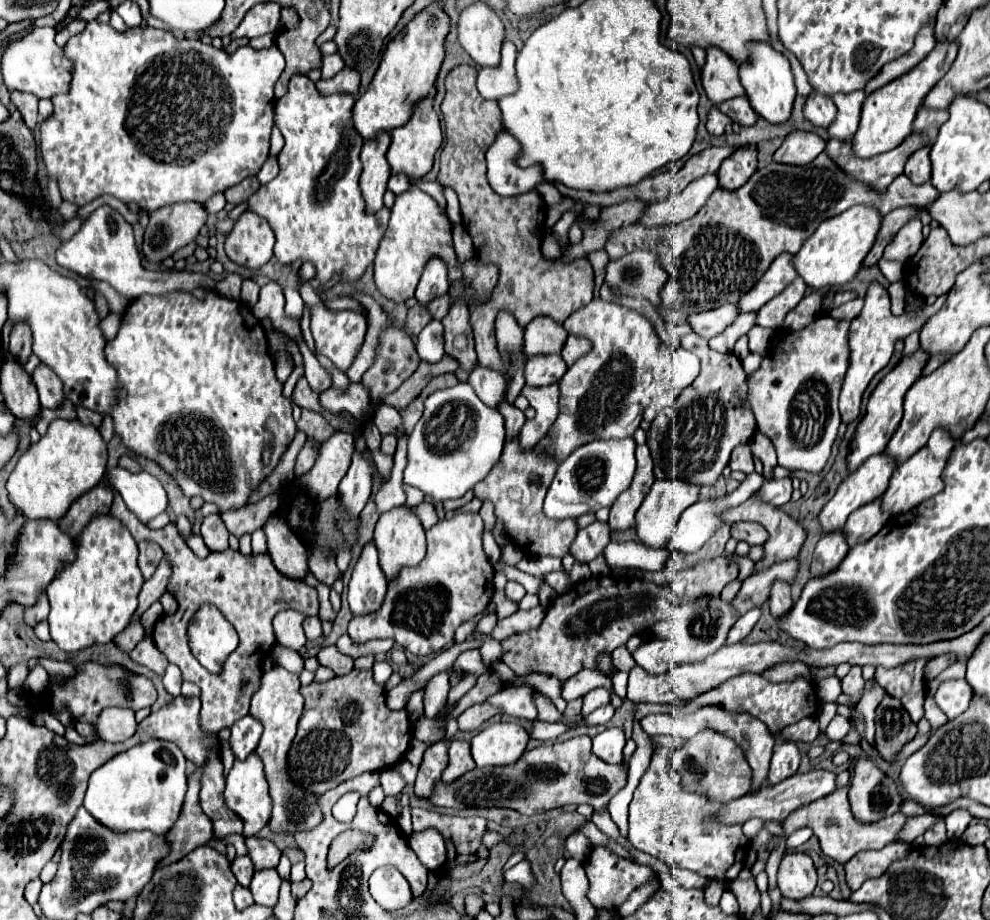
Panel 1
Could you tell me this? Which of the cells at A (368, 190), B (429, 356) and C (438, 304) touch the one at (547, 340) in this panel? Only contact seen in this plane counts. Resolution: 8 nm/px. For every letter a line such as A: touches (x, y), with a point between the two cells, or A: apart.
A: apart
B: apart
C: apart

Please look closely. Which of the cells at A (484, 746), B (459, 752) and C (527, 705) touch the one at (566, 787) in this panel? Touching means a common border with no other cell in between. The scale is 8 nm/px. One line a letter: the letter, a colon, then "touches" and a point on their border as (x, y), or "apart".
A: touches (501, 765)
B: touches (457, 777)
C: apart

